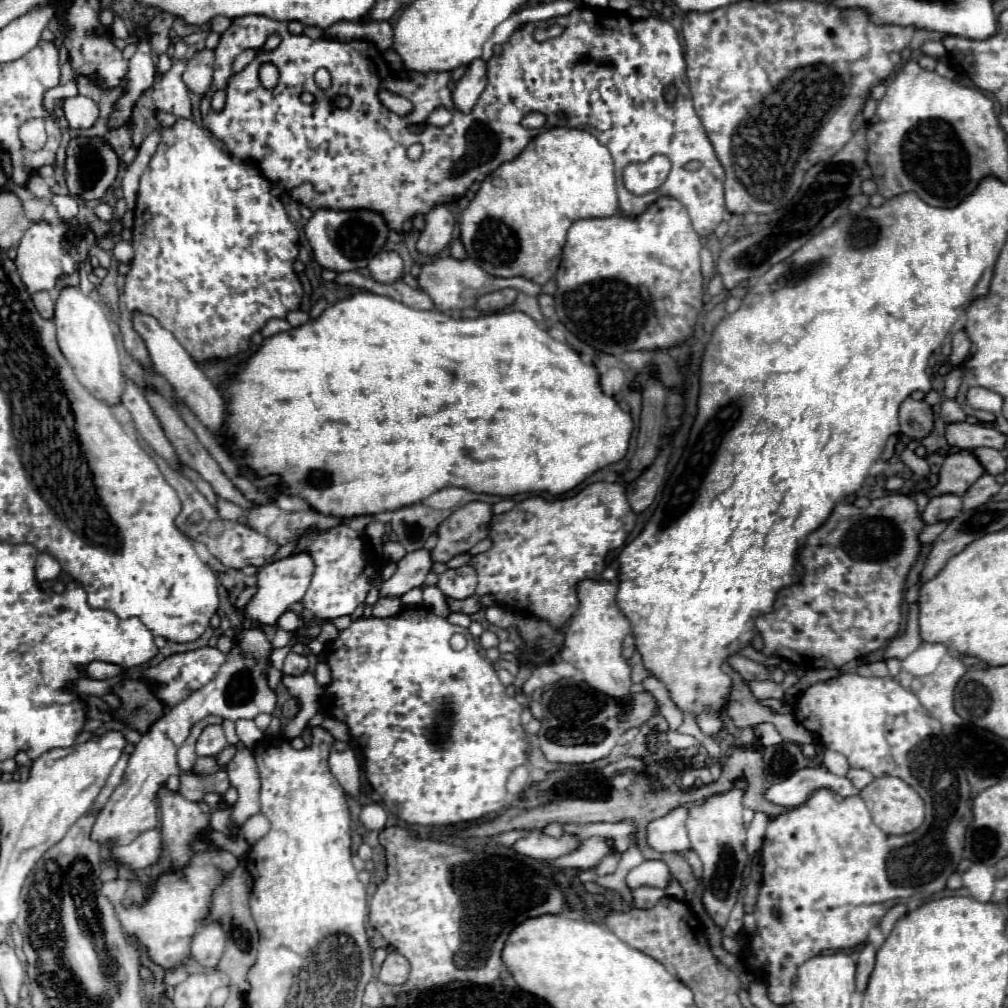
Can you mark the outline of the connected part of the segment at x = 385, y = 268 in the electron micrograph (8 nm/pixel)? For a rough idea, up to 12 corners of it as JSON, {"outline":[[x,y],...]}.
{"outline":[[380,252],[368,262],[378,282],[402,278],[404,262],[396,252]]}

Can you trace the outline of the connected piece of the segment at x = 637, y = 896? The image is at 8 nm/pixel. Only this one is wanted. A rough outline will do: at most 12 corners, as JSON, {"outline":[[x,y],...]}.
{"outline":[[660,888],[632,890],[634,906],[650,908],[664,896]]}

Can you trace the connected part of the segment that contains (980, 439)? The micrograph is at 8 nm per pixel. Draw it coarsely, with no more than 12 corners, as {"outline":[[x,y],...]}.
{"outline":[[968,422],[946,426],[950,446],[1002,450],[1006,436]]}

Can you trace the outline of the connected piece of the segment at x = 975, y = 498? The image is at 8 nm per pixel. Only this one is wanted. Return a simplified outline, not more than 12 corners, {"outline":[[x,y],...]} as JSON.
{"outline":[[990,474],[980,476],[964,496],[964,510],[978,508],[998,494]]}

